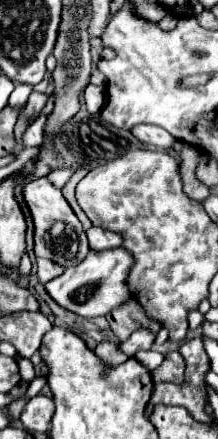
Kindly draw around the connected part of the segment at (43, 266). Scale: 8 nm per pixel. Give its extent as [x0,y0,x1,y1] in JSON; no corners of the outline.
[37,258,63,284]

